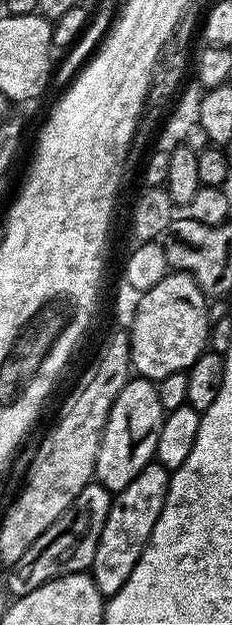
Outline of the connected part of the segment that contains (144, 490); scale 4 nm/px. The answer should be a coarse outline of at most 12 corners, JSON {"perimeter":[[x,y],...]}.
{"perimeter":[[153,460],[112,497],[89,571],[121,592],[172,471]]}

